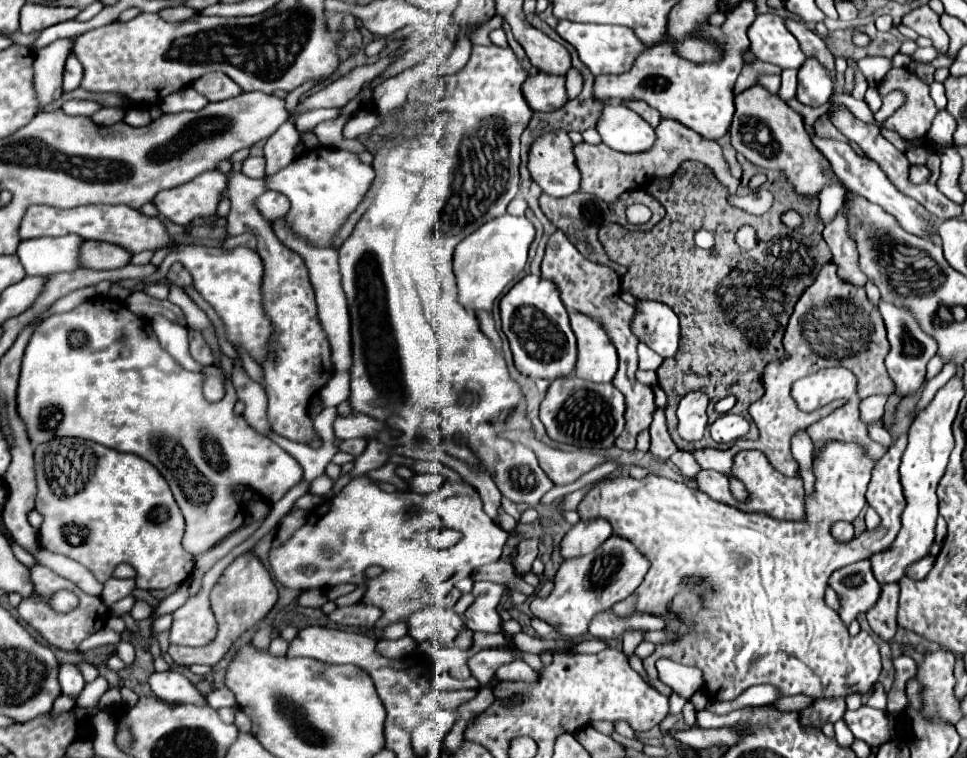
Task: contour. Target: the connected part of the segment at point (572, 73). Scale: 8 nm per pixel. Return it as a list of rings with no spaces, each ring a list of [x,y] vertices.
[[[570,69],[568,75],[566,75],[566,93],[568,93],[568,99],[574,99],[578,93],[582,91],[582,77],[576,69]]]

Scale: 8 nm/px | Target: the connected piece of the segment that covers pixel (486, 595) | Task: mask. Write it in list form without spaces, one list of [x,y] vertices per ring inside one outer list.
[[[478,581],[472,587],[474,603],[466,609],[464,621],[466,627],[472,631],[486,631],[486,633],[498,633],[500,631],[500,615],[496,611],[500,599],[502,599],[504,587],[490,581]]]

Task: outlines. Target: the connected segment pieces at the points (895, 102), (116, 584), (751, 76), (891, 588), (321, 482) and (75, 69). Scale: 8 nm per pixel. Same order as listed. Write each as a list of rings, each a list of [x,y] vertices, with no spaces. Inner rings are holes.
[[[898,91],[882,97],[882,107],[874,113],[874,121],[876,121],[876,123],[882,123],[882,121],[884,121],[886,117],[890,117],[902,103],[904,103],[904,95],[898,93]]]
[[[112,577],[110,581],[104,583],[104,591],[102,591],[102,599],[108,607],[112,607],[118,599],[122,597],[130,596],[132,591],[136,588],[134,579],[116,579]]]
[[[754,57],[754,59],[750,59],[750,61],[744,65],[744,69],[742,69],[742,73],[738,75],[738,79],[736,79],[734,93],[736,93],[736,95],[738,95],[738,93],[742,93],[744,89],[748,89],[748,87],[756,85],[756,83],[758,83],[758,79],[760,79],[762,75],[770,75],[770,73],[780,75],[780,73],[782,73],[782,69],[780,69],[780,67],[774,67],[772,63],[758,61],[756,57]]]
[[[886,583],[886,585],[882,585],[882,595],[880,595],[878,603],[866,611],[870,629],[882,641],[890,641],[898,629],[898,623],[896,623],[898,595],[900,595],[898,583]]]
[[[322,475],[322,477],[318,477],[318,479],[312,481],[310,493],[314,493],[314,495],[326,495],[326,493],[332,489],[332,485],[334,485],[332,479],[326,477],[326,475]]]
[[[70,55],[70,59],[66,61],[66,71],[64,71],[64,83],[62,83],[62,91],[74,91],[82,81],[82,65],[76,59],[76,55]]]

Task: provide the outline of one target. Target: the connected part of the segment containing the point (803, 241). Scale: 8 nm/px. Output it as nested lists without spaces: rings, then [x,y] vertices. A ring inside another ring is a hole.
[[[686,161],[678,169],[678,173],[672,179],[656,179],[648,187],[648,193],[660,199],[660,203],[666,207],[666,217],[648,233],[644,231],[630,231],[620,227],[618,223],[608,223],[600,227],[598,237],[608,253],[608,257],[624,267],[628,267],[626,275],[622,277],[622,289],[630,291],[638,299],[654,299],[654,301],[664,301],[674,309],[674,313],[680,319],[680,349],[676,357],[666,359],[660,369],[658,369],[658,385],[664,389],[668,397],[668,407],[666,407],[666,419],[668,419],[668,429],[678,445],[678,449],[698,449],[694,443],[684,441],[676,427],[676,407],[688,391],[704,391],[710,397],[710,423],[716,421],[716,411],[714,405],[726,397],[728,393],[736,395],[738,403],[738,415],[748,419],[748,407],[758,401],[764,395],[764,385],[762,385],[762,373],[764,367],[770,361],[776,361],[784,357],[784,347],[782,347],[782,335],[788,325],[788,319],[794,311],[796,301],[800,299],[800,293],[810,287],[810,283],[818,277],[818,271],[822,269],[824,263],[830,261],[830,249],[826,247],[826,241],[822,239],[822,229],[824,223],[818,217],[818,199],[810,199],[806,195],[796,195],[796,191],[790,189],[790,183],[782,183],[782,193],[774,195],[774,205],[770,211],[766,211],[760,217],[754,217],[742,209],[732,209],[728,205],[728,187],[724,187],[714,173],[698,163],[698,161]],[[786,209],[796,209],[800,215],[804,215],[804,225],[800,229],[788,229],[780,217]],[[742,225],[752,225],[756,231],[756,247],[752,249],[740,249],[734,241],[734,235],[738,227]],[[706,229],[716,237],[716,247],[710,251],[704,251],[696,247],[694,243],[694,233]]]

